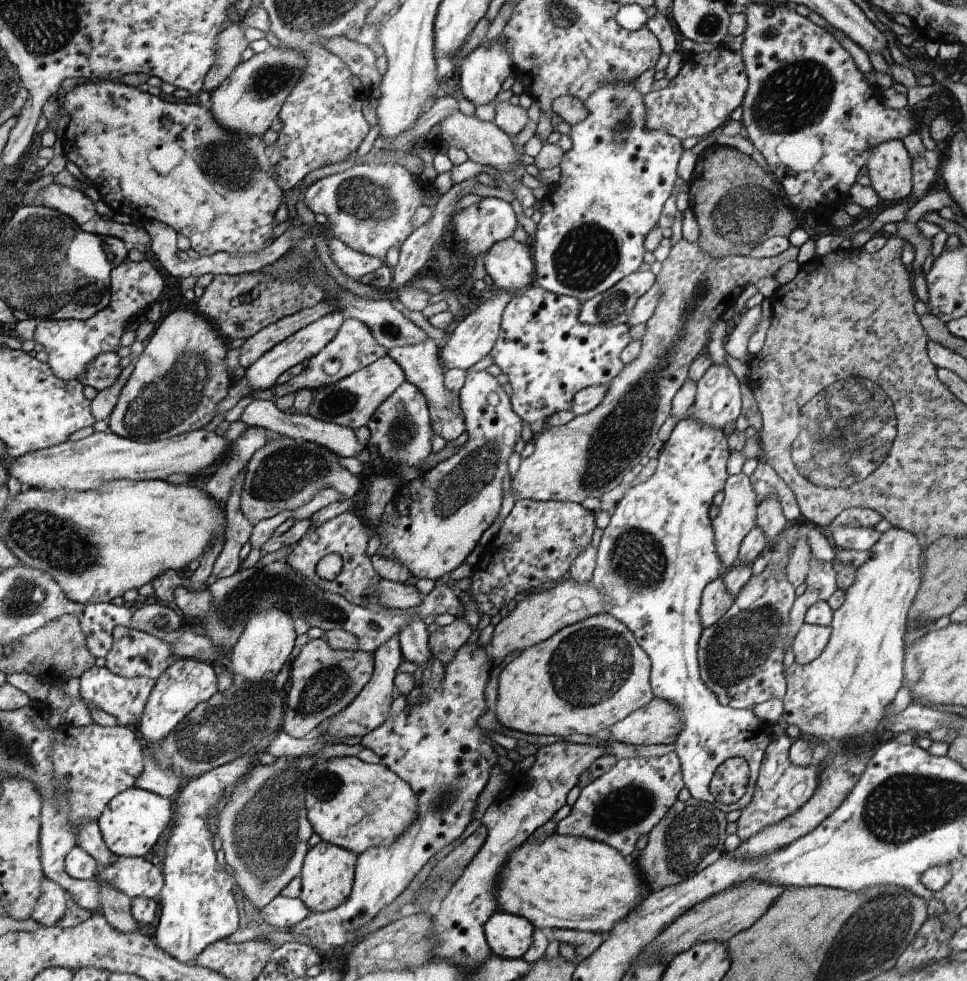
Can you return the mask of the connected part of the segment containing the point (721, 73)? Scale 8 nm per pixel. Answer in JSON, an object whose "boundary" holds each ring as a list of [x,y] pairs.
{"boundary":[[[723,45],[699,54],[688,54],[685,64],[679,74],[671,80],[664,90],[651,91],[644,96],[647,105],[647,125],[651,129],[659,129],[667,134],[685,140],[689,137],[707,138],[711,134],[717,134],[731,120],[731,114],[743,104],[749,81],[745,72],[745,65],[740,55],[728,51]]]}

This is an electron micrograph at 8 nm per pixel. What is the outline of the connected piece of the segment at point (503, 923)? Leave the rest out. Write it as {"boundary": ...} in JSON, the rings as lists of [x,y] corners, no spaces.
{"boundary":[[[497,911],[486,923],[490,952],[500,959],[523,959],[534,945],[534,926],[518,915]]]}

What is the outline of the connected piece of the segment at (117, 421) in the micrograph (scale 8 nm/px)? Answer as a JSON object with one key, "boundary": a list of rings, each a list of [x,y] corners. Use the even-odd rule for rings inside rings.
{"boundary":[[[188,310],[168,314],[149,338],[110,414],[110,430],[120,437],[145,442],[202,429],[214,418],[214,406],[228,392],[230,378],[226,380],[222,340],[202,316]]]}

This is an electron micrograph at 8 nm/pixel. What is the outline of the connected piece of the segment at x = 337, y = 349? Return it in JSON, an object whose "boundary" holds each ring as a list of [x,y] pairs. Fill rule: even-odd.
{"boundary":[[[348,318],[339,330],[338,336],[321,353],[316,354],[316,357],[310,360],[307,368],[304,368],[298,376],[294,376],[288,383],[274,385],[271,388],[273,400],[280,399],[290,393],[296,393],[304,388],[314,391],[324,386],[335,385],[336,382],[356,373],[356,370],[364,369],[375,361],[379,361],[380,358],[387,357],[389,353],[390,350],[379,344],[374,332],[366,324],[357,319]]]}

